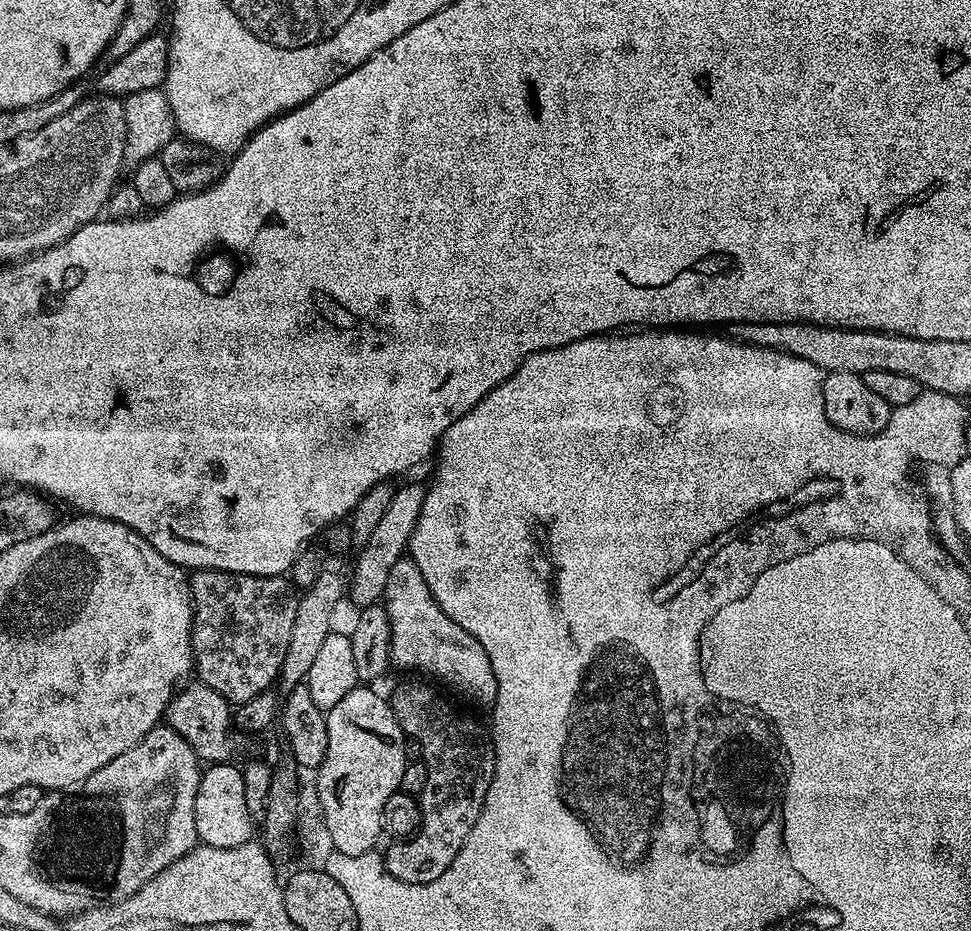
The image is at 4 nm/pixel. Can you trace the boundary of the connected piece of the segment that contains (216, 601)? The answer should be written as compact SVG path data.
M201 568L190 576L192 659L199 683L239 706L277 683L298 599L287 575L247 576Z

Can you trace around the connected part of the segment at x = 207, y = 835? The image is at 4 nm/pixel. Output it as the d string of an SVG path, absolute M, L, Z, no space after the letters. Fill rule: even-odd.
M212 762L201 771L194 812L196 838L201 845L209 844L215 848L233 848L247 844L253 839L252 827L254 827L254 821L252 815L246 810L244 773L239 767L235 768L234 765L235 763L232 762Z

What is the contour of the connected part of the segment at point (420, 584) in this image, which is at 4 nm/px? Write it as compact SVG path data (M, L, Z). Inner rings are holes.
M401 558L394 562L390 578L386 578L386 590L382 605L389 618L389 654L393 665L408 672L425 672L436 680L441 680L452 692L457 692L464 700L484 710L496 703L498 682L494 678L494 666L490 666L490 656L482 650L482 642L474 634L462 630L438 606L426 578L418 570L411 558Z

